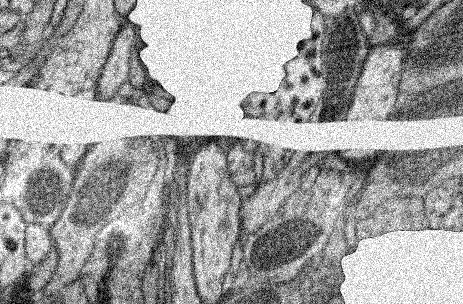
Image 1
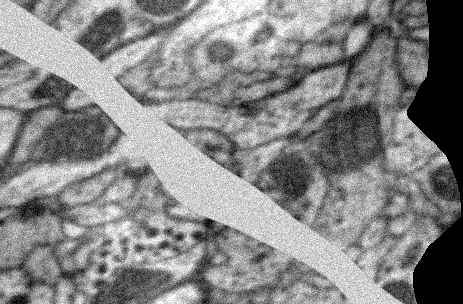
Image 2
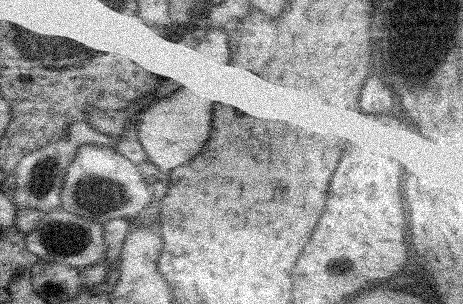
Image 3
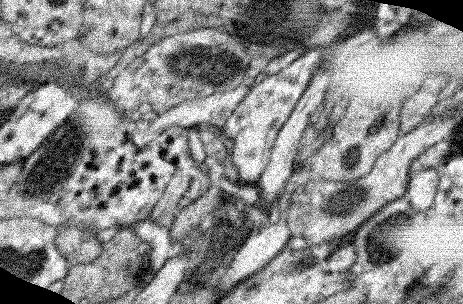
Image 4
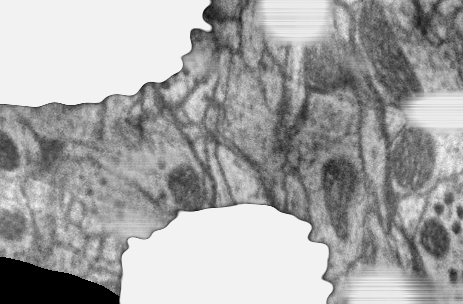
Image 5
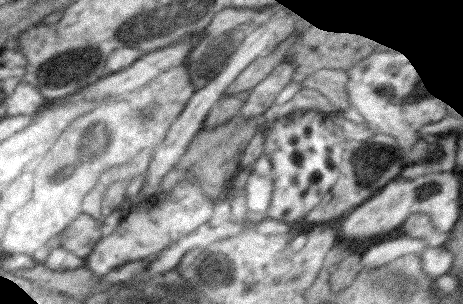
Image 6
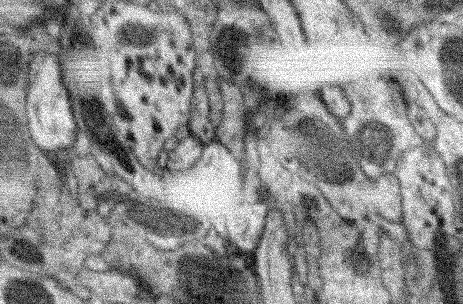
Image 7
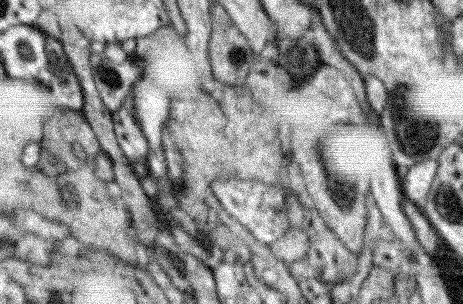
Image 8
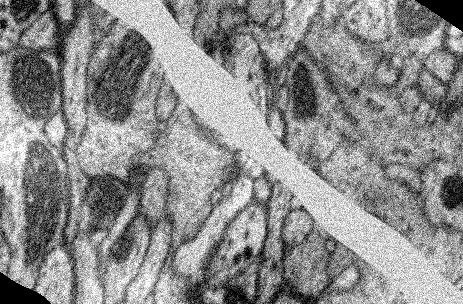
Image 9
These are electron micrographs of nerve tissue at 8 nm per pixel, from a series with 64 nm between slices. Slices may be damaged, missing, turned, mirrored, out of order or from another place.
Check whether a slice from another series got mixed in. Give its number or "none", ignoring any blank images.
3

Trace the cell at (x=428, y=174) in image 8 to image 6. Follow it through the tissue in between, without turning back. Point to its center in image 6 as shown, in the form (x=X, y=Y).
(x=26, y=99)

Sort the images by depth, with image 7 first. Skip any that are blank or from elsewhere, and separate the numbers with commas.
7, 1, 4, 2, 6, 5, 9, 8

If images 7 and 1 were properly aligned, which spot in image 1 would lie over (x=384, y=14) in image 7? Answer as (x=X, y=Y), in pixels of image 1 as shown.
(x=30, y=50)

